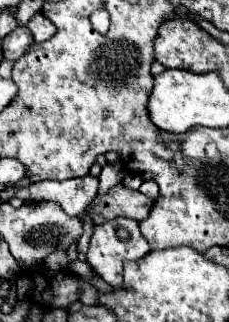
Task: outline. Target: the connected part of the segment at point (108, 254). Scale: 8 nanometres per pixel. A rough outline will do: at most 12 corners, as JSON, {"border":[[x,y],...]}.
{"border":[[134,219],[96,225],[86,261],[106,283],[150,251]]}

